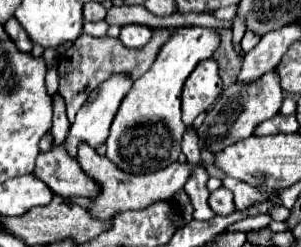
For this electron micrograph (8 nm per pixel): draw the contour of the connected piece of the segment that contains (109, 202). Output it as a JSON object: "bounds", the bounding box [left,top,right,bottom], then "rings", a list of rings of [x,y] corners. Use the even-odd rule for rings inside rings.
{"bounds":[77,145,191,221],"rings":[[[79,145],[79,155],[77,161],[81,165],[81,169],[85,173],[89,173],[93,179],[97,179],[101,183],[101,193],[97,199],[93,199],[93,207],[89,209],[93,217],[99,217],[101,221],[107,221],[109,217],[113,219],[117,213],[121,211],[133,211],[133,209],[145,209],[157,201],[167,201],[173,197],[173,193],[177,193],[179,189],[183,189],[187,177],[191,175],[191,167],[189,163],[173,163],[157,173],[143,173],[143,175],[133,175],[133,173],[125,173],[121,169],[117,169],[117,165],[113,165],[107,157],[99,157],[95,149],[91,149],[89,145]]]}

